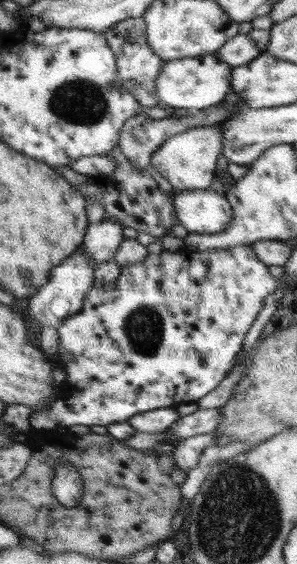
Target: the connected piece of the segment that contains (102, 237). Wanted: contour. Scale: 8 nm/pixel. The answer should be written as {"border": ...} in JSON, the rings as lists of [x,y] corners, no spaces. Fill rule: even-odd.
{"border":[[[104,219],[99,224],[92,225],[83,243],[84,252],[100,265],[113,260],[123,239],[124,226],[116,220]]]}

